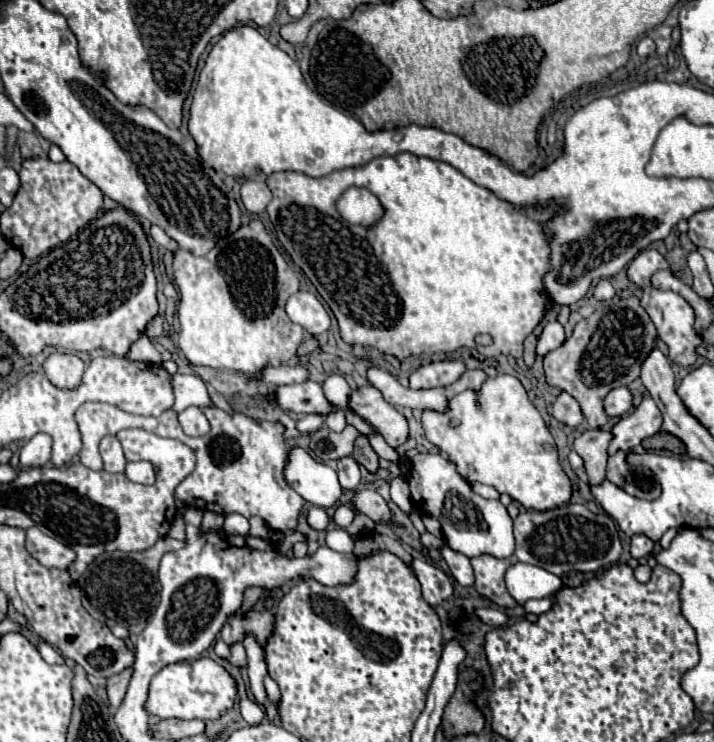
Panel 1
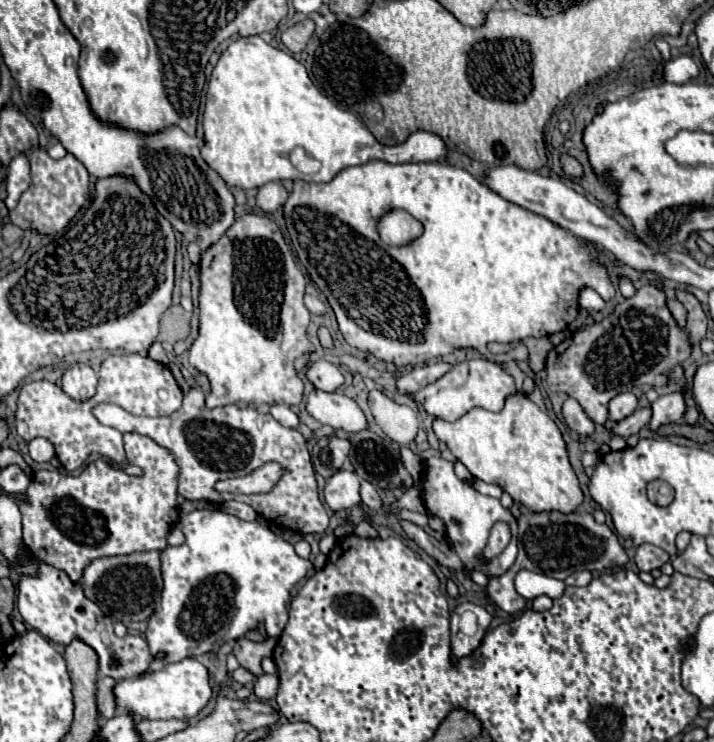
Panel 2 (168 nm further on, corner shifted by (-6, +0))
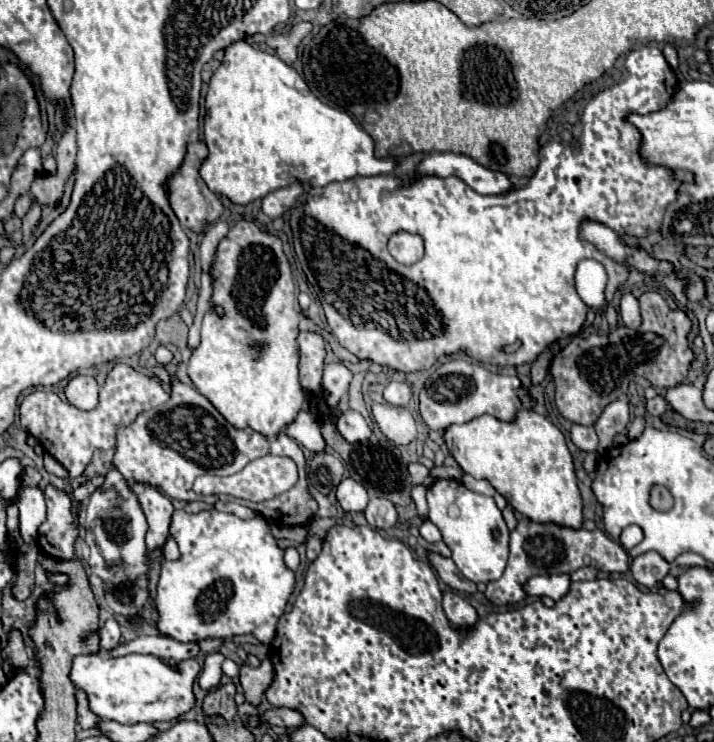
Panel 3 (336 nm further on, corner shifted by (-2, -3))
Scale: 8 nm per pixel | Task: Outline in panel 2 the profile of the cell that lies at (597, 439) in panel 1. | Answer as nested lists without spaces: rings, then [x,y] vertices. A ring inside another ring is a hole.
[[[638,408],[632,416],[616,422],[612,434],[628,440],[632,434],[638,434],[648,424],[648,420],[650,420],[650,408]]]

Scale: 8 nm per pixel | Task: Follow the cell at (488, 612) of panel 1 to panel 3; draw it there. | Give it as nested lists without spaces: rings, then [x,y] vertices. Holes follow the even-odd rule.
[[[444,593],[442,607],[444,607],[446,617],[450,619],[450,623],[458,629],[474,625],[476,619],[478,619],[474,607],[464,597],[456,595],[456,593]]]

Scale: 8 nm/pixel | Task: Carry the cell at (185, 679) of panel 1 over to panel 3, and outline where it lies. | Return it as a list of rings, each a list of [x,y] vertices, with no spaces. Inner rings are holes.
[[[78,655],[72,661],[70,681],[74,687],[86,691],[88,707],[100,719],[110,719],[126,725],[134,723],[154,723],[154,721],[172,721],[182,713],[188,713],[194,707],[192,683],[200,673],[200,663],[196,659],[180,661],[176,667],[164,665],[154,655],[124,655],[124,657],[106,657]]]

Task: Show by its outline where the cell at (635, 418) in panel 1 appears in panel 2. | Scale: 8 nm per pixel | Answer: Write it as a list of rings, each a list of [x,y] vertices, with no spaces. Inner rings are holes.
[[[672,392],[666,396],[660,396],[656,402],[650,404],[652,418],[648,422],[650,430],[658,430],[662,424],[680,422],[684,414],[684,398],[680,392]]]

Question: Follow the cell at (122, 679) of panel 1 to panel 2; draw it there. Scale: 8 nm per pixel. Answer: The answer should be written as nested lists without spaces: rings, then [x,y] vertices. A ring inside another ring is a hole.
[[[100,678],[98,680],[98,712],[102,718],[112,718],[116,714],[116,696],[114,686],[118,684],[116,678]]]

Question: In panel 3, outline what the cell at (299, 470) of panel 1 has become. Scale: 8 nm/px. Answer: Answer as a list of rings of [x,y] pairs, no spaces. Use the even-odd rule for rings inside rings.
[[[344,479],[338,489],[336,489],[336,499],[340,503],[340,507],[348,513],[360,513],[366,509],[370,497],[366,493],[366,489],[356,483],[354,479]]]

